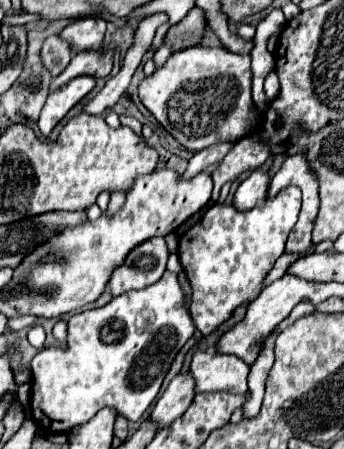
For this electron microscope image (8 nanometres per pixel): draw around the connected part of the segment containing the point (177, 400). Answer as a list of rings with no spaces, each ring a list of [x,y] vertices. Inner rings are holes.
[[[190,373],[176,375],[162,397],[156,401],[150,421],[158,427],[168,427],[172,421],[176,421],[192,403],[194,399],[194,379]]]

